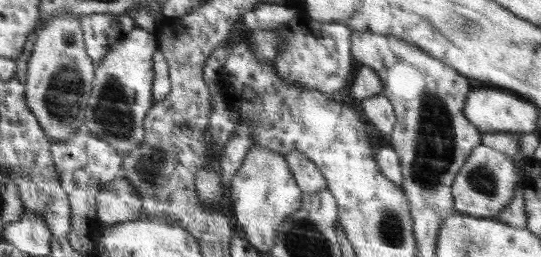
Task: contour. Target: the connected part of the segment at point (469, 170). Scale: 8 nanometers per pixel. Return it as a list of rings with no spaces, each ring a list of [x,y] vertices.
[[[485,144],[475,147],[473,153],[459,170],[453,183],[454,206],[457,212],[479,218],[496,219],[501,209],[511,203],[519,183],[524,186],[523,168],[517,168],[517,162],[502,151],[495,150]]]

